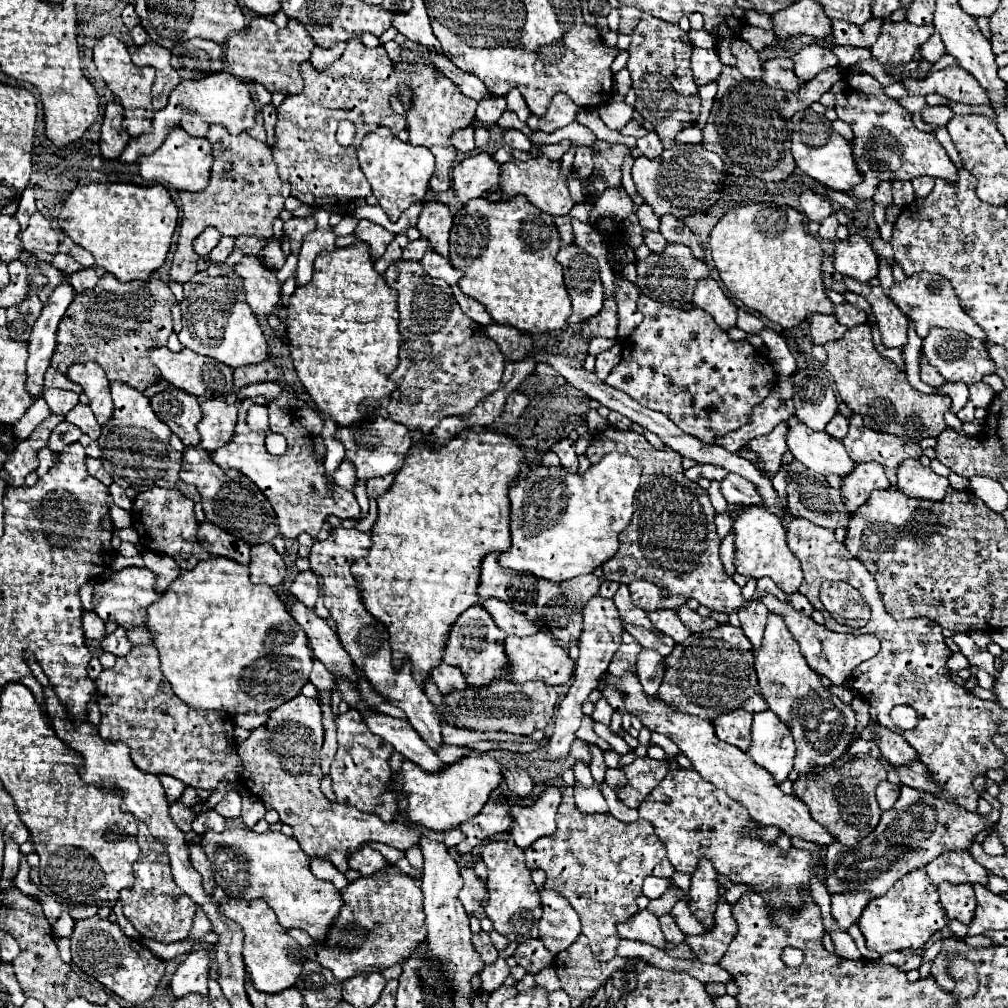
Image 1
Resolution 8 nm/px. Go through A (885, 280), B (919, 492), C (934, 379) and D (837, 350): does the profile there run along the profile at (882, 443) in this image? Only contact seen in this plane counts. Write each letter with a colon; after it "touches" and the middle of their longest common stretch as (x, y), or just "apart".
A: apart
B: touches (899, 467)
C: apart
D: touches (884, 432)

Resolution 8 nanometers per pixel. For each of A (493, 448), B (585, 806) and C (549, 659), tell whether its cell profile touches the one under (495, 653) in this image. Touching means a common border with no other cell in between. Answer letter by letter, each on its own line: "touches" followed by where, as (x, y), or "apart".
A: touches (451, 625)
B: apart
C: touches (505, 657)

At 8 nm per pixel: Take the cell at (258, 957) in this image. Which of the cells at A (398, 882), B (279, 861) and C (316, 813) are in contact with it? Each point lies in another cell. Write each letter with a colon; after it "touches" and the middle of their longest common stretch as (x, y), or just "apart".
A: touches (298, 943)
B: touches (266, 903)
C: apart

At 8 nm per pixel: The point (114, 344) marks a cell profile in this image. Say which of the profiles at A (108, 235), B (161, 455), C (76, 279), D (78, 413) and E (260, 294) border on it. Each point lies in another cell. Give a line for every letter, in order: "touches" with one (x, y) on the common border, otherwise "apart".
A: touches (128, 280)
B: touches (127, 384)
C: touches (88, 288)
D: apart
E: apart

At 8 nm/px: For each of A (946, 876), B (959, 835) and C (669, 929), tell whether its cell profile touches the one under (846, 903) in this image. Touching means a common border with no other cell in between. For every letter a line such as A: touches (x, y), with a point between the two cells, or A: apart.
A: apart
B: touches (854, 891)
C: apart

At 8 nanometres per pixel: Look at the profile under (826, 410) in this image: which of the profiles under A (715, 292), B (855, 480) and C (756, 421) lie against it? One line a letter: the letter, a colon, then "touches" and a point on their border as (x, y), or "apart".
A: apart
B: apart
C: touches (792, 397)

